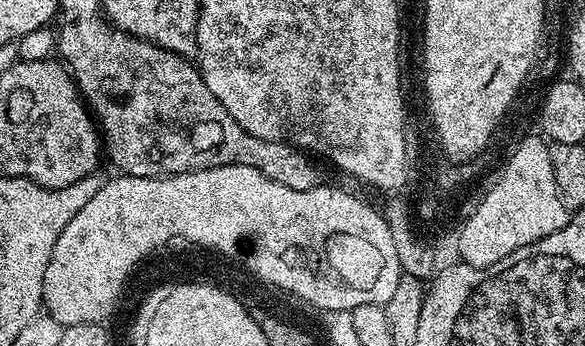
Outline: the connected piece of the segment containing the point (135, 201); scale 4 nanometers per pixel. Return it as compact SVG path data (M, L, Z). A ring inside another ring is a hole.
M227 165L226 167L210 167L209 169L199 169L193 173L179 173L169 177L130 177L127 175L116 175L113 181L105 180L101 184L98 195L66 223L58 243L54 243L54 251L50 255L50 263L46 267L44 276L44 300L43 308L47 316L53 317L61 327L70 325L99 325L107 322L107 317L116 309L116 304L120 301L120 292L125 291L128 283L124 280L124 273L132 269L132 261L136 257L143 257L148 253L148 249L162 247L169 243L187 243L190 245L201 245L202 247L215 247L215 249L228 249L228 253L244 252L244 257L248 257L248 265L256 269L256 273L264 273L268 281L280 281L280 285L288 285L288 289L293 289L297 299L306 304L312 304L319 311L327 310L352 310L354 307L362 307L362 303L371 305L384 305L394 295L398 287L398 279L401 275L398 249L395 247L394 236L391 235L390 227L387 225L381 210L374 204L367 205L360 197L355 197L352 193L347 193L344 189L331 189L328 183L321 183L316 189L310 191L294 191L291 187L282 187L274 179L266 179L262 171L254 171L254 167L242 167L241 165Z

